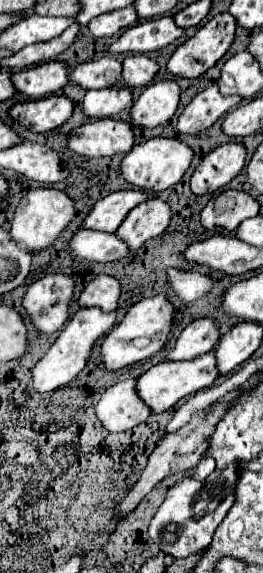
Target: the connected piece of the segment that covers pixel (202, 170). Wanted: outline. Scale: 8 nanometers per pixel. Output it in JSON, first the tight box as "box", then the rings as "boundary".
{"box":[190,142,246,194],"boundary":[[[226,142],[202,158],[192,174],[190,186],[194,194],[216,192],[240,174],[246,162],[246,148],[240,142]]]}

